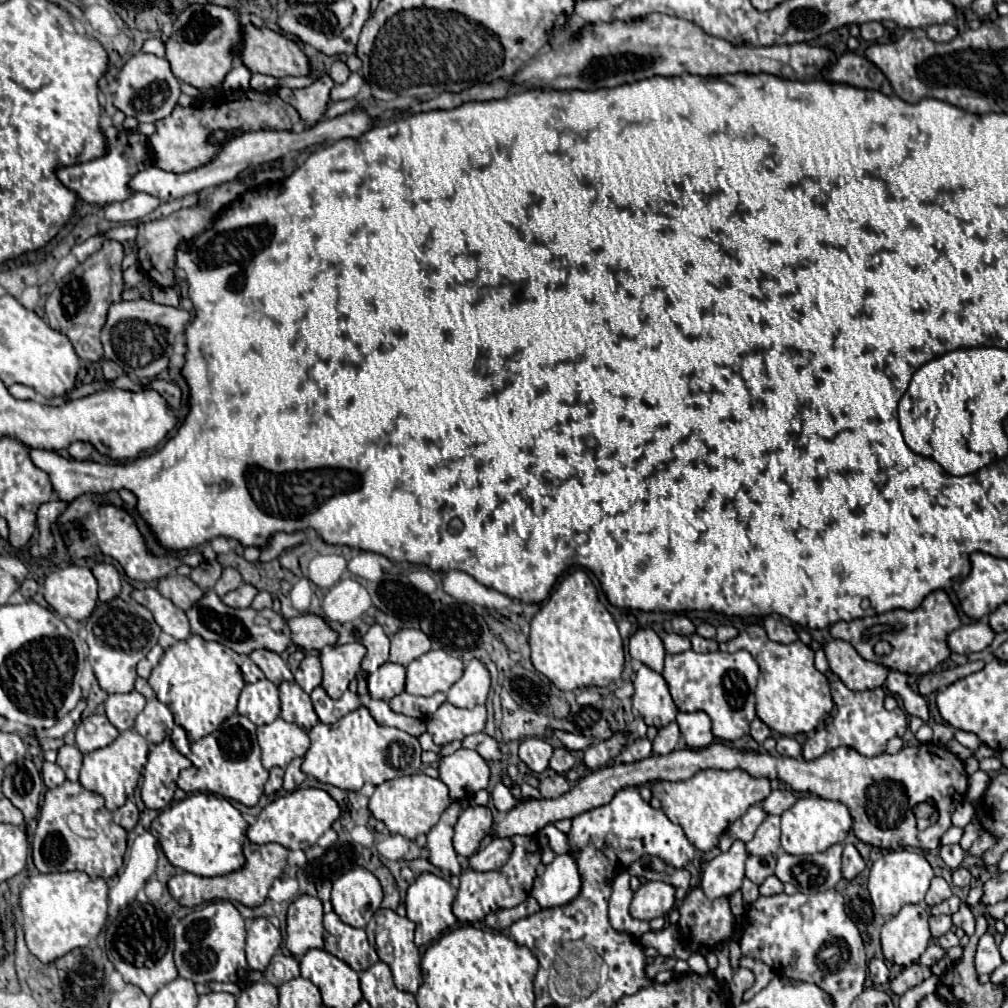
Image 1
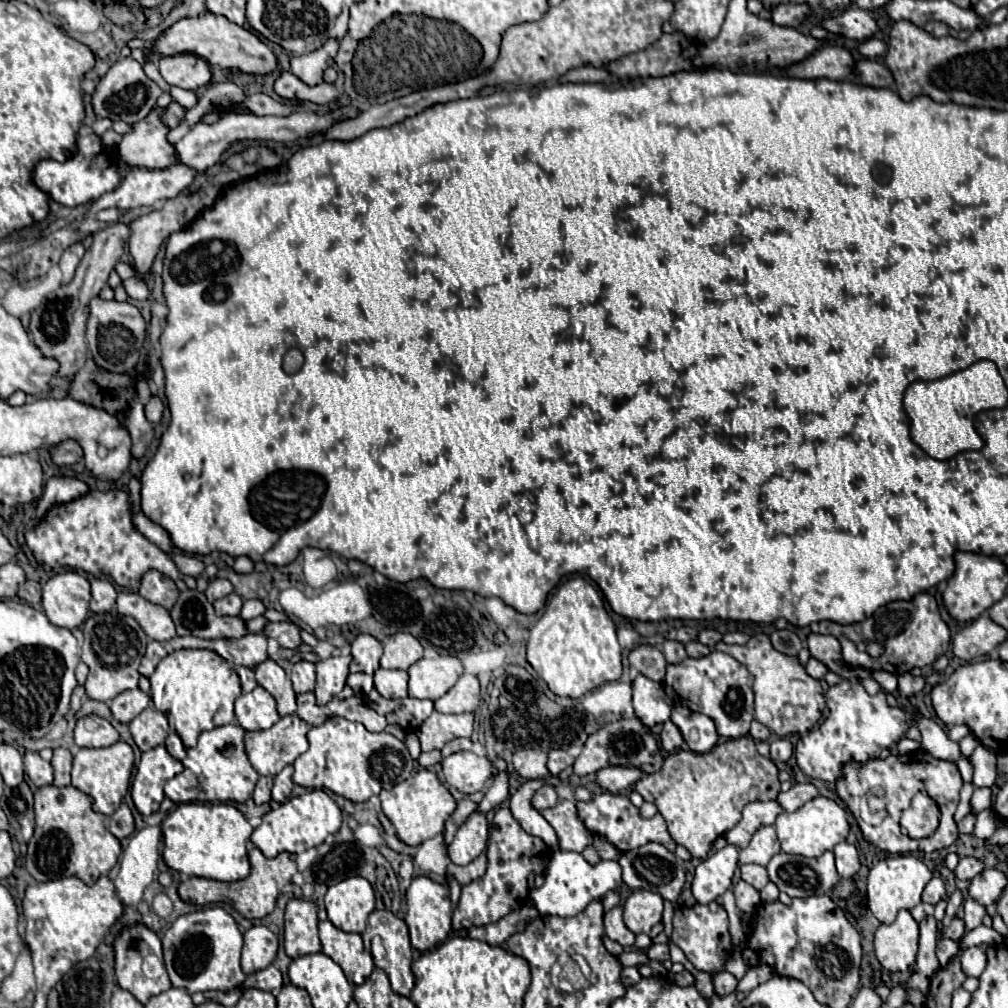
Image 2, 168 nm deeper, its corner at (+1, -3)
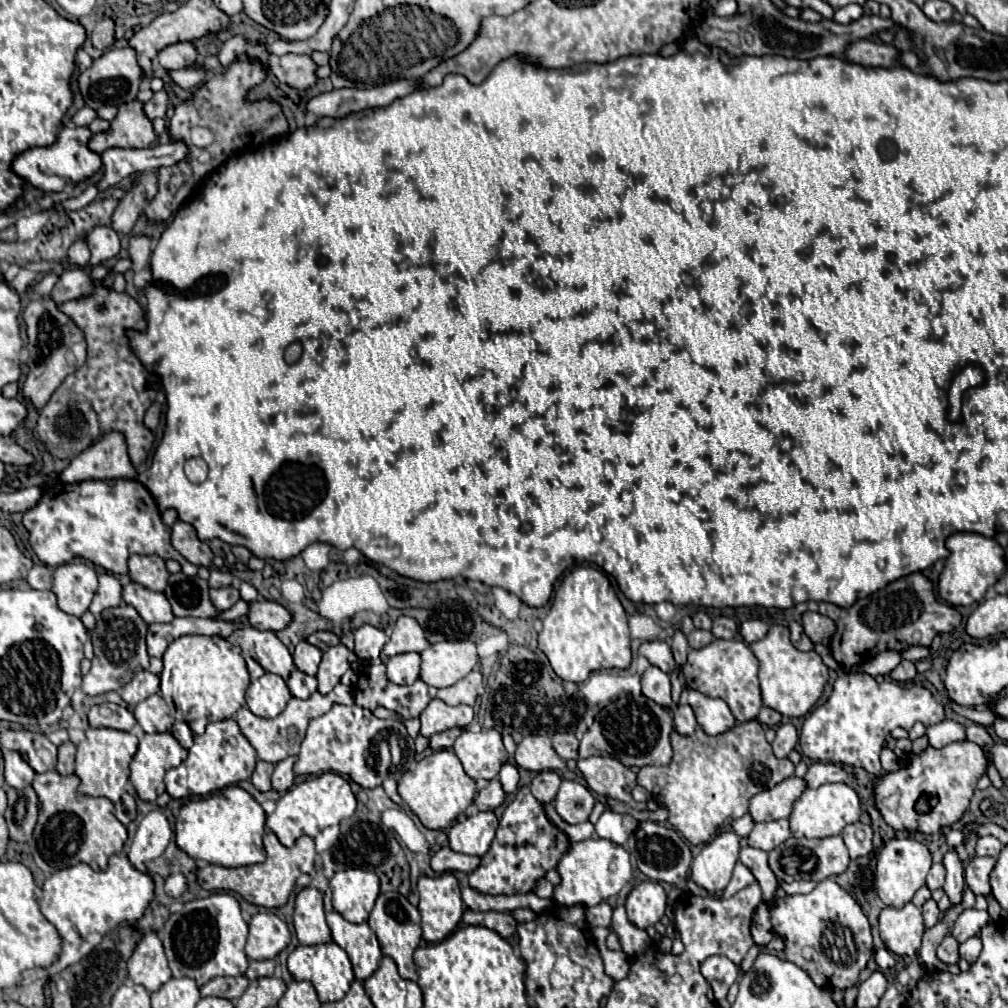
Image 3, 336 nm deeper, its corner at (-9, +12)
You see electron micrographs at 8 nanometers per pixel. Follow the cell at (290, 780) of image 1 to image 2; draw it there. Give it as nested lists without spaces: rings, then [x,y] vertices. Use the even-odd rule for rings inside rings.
[[[288,765],[282,769],[282,773],[278,773],[274,777],[274,787],[272,787],[272,801],[276,803],[284,803],[288,799],[288,795],[292,793],[294,789],[294,783],[292,783],[292,771],[294,767]]]

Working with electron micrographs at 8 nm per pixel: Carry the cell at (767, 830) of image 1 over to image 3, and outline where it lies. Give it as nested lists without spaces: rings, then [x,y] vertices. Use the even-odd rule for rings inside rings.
[[[780,818],[780,820],[770,820],[770,822],[754,824],[754,830],[748,836],[748,846],[770,852],[772,848],[780,846],[788,838],[790,838],[788,820]]]

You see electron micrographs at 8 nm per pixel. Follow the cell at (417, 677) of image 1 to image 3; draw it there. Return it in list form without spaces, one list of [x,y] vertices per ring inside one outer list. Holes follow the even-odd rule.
[[[470,640],[438,642],[428,646],[420,656],[420,678],[434,688],[452,686],[478,666],[476,646]]]

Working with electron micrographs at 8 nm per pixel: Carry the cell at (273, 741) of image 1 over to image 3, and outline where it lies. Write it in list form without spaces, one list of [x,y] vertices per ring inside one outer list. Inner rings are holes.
[[[338,683],[332,692],[329,694],[320,694],[320,692],[314,692],[308,700],[298,700],[298,698],[292,698],[288,702],[288,706],[280,712],[280,716],[276,718],[260,718],[260,716],[254,716],[248,706],[242,706],[238,712],[236,712],[236,722],[242,730],[242,734],[248,738],[248,742],[256,748],[258,752],[258,758],[260,760],[266,760],[266,762],[280,762],[292,754],[298,754],[300,752],[300,744],[306,736],[306,730],[308,730],[308,724],[310,720],[322,716],[324,712],[328,712],[332,708],[332,704],[339,703],[344,705],[354,704],[353,690],[350,686]]]

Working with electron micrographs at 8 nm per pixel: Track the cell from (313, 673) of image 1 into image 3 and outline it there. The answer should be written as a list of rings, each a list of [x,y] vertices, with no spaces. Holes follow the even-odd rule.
[[[300,642],[296,646],[296,652],[292,654],[292,658],[294,658],[294,664],[300,672],[314,676],[318,672],[320,660],[322,660],[322,650],[308,644],[308,642]]]

